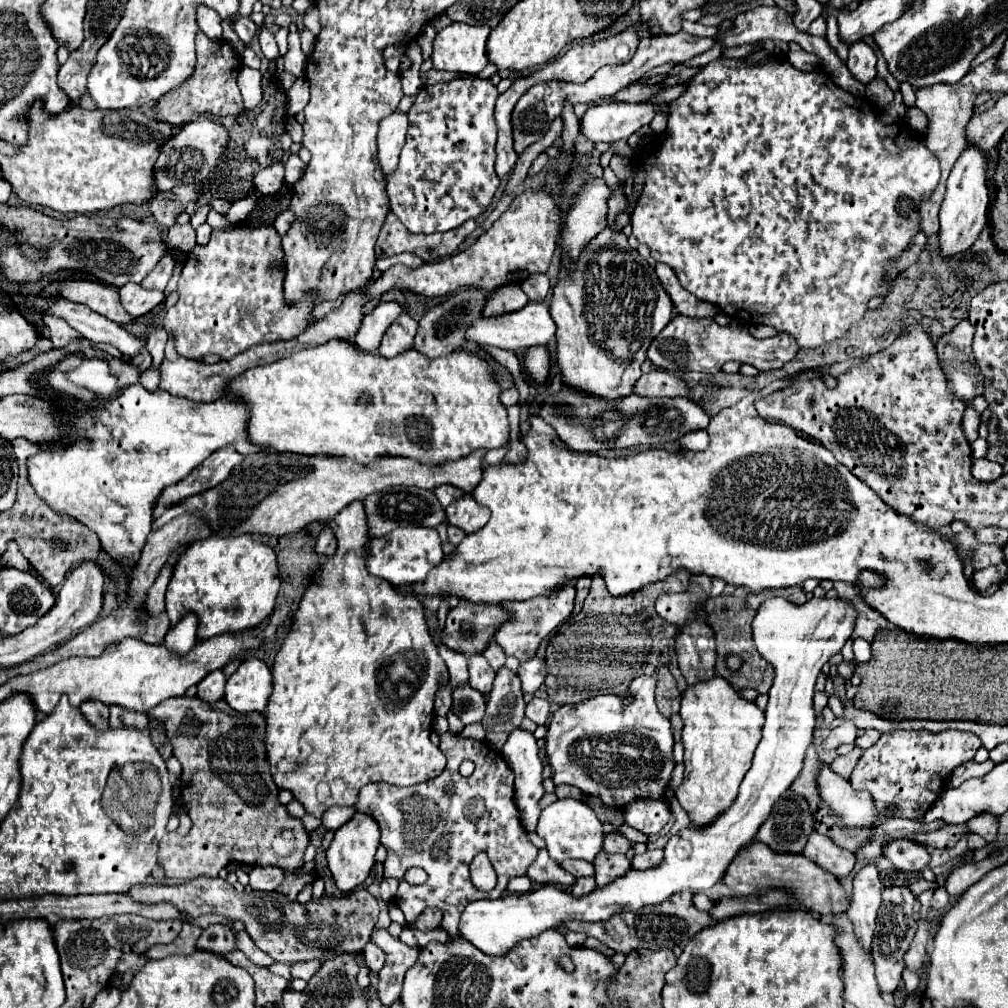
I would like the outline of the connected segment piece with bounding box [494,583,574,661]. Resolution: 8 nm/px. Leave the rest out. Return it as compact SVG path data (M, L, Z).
M570 583L570 587L566 587L566 591L562 591L562 595L556 595L554 599L530 599L526 603L504 603L502 607L512 613L512 619L506 621L506 625L502 625L498 629L498 633L494 635L494 641L504 649L506 655L516 657L518 661L528 661L528 659L536 657L536 651L538 651L540 643L560 623L564 623L564 619L572 613L572 607L574 607L574 583Z

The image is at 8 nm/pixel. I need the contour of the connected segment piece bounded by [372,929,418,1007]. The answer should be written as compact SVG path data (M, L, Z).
M374 929L372 941L386 953L384 967L378 971L378 999L382 1005L390 1007L400 991L406 971L416 963L418 959L418 947L408 947L400 939L394 939L384 929Z

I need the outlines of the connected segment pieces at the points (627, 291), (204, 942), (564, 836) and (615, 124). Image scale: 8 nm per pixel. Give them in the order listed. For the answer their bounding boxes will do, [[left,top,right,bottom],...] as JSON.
[[550,227,672,401],[198,925,236,957],[536,799,602,863],[580,101,670,143]]

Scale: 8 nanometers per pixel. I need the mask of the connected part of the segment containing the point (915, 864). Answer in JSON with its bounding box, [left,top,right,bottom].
[884,839,930,873]

